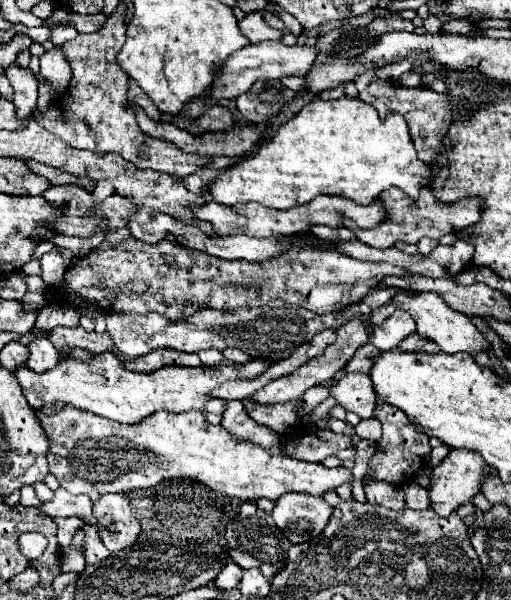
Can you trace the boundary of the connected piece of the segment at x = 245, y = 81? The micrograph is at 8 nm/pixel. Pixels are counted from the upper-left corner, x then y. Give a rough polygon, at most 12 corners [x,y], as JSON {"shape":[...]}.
{"shape":[[266,40],[236,50],[210,98],[238,98],[254,82],[306,76],[316,46]]}

